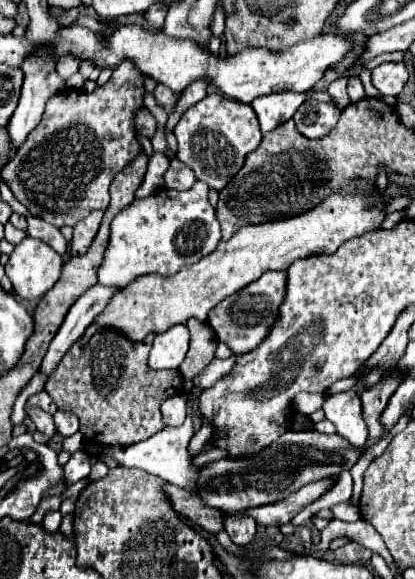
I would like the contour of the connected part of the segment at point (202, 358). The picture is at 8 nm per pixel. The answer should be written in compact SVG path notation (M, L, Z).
M189 318L187 328L191 332L191 346L187 358L179 366L179 372L185 380L193 380L215 358L217 336L213 334L213 328L207 322L201 322L197 318Z

